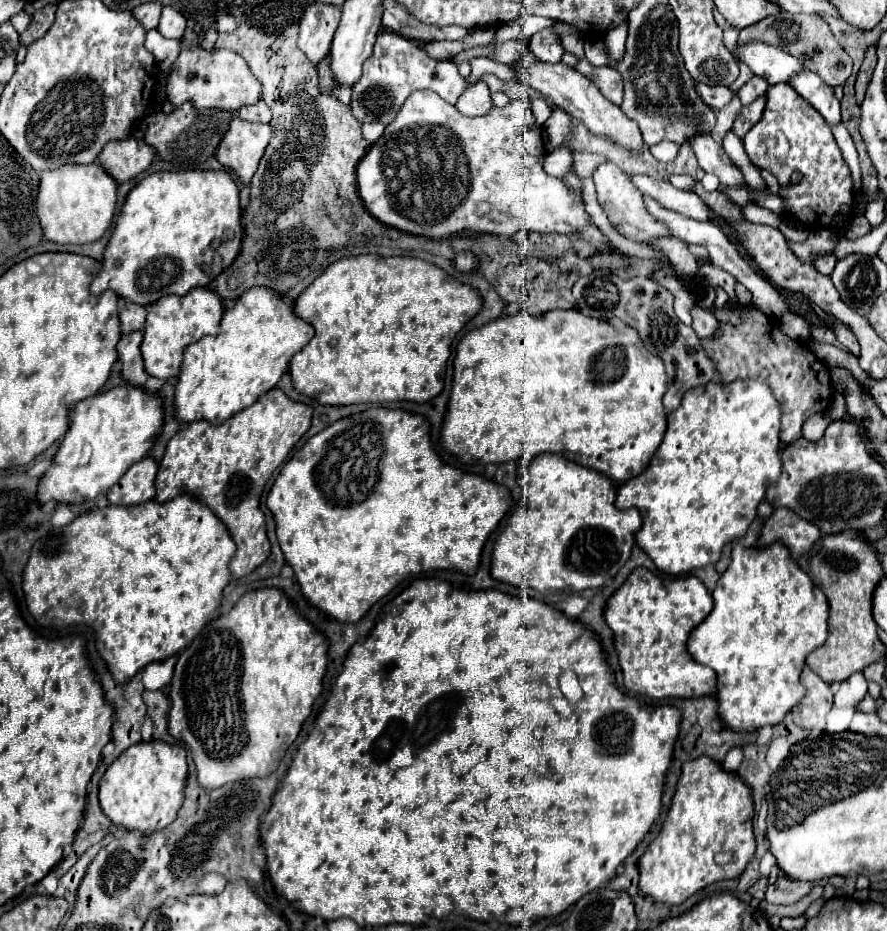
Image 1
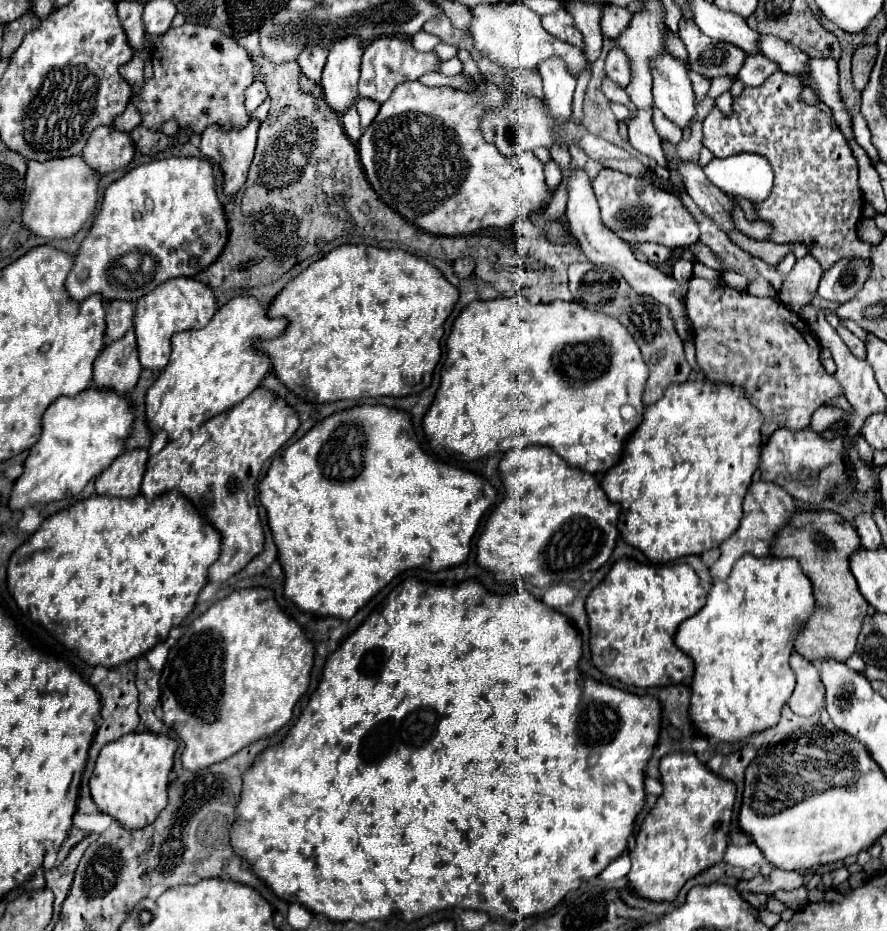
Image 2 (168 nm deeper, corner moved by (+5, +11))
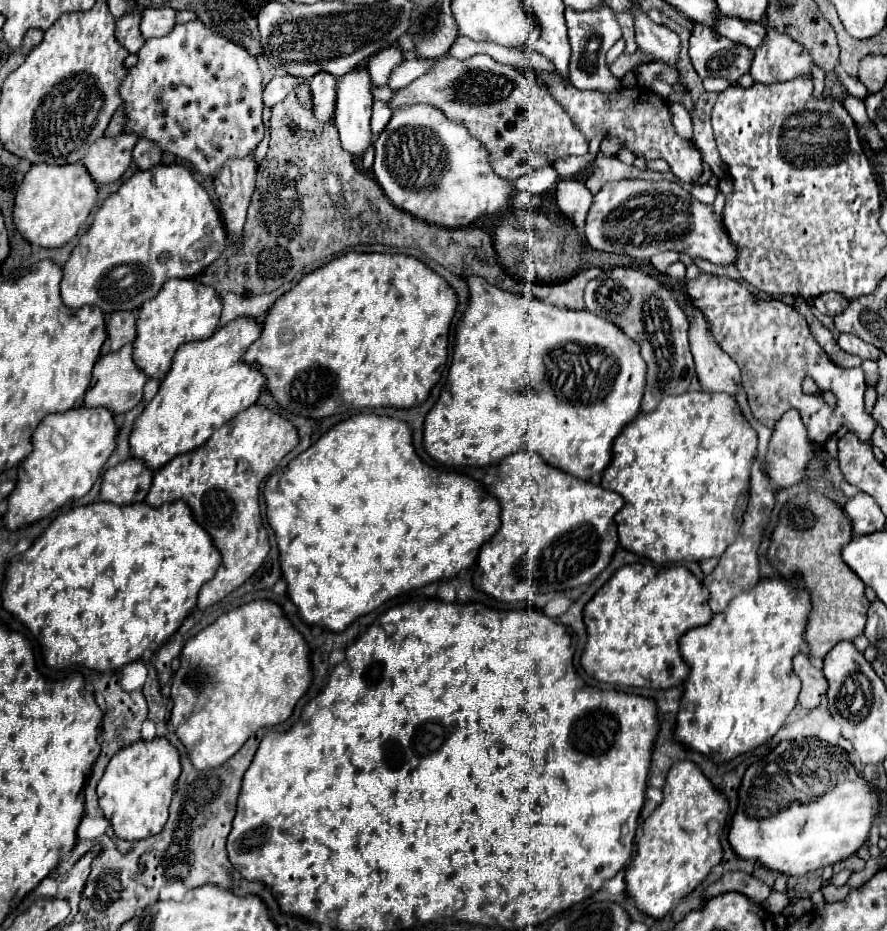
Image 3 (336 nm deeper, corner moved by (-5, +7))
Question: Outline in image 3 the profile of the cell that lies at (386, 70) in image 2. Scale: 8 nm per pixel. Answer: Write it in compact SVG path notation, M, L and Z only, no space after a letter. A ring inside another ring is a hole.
M394 46L390 48L384 48L380 50L378 54L374 54L370 60L368 60L368 74L370 74L370 80L376 84L376 86L384 86L388 82L388 76L390 76L390 70L400 64L404 58L402 58L402 52Z

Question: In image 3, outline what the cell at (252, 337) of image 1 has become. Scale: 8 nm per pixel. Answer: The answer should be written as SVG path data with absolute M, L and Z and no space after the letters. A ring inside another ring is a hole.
M234 320L234 324L220 328L212 338L180 346L170 372L160 382L158 394L134 422L128 440L130 456L142 460L146 468L156 472L174 456L202 446L216 428L250 408L258 400L266 378L256 368L244 364L242 356L258 334L260 326L254 320Z

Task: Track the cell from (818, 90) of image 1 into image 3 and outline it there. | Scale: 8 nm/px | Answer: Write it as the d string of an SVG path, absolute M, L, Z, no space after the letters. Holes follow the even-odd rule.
M722 12L716 14L716 24L714 24L714 30L720 34L720 36L726 36L728 40L732 42L738 42L738 44L744 44L748 48L756 48L760 44L760 40L764 40L764 28L760 24L754 24L754 22L744 22L744 20L738 20L738 18L730 18L730 16L724 16Z

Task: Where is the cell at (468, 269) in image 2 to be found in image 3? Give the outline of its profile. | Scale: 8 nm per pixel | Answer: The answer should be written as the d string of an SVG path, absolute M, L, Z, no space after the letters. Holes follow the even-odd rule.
M478 276L468 278L468 288L470 288L470 306L458 322L456 344L454 344L456 356L452 354L452 366L448 370L446 386L444 386L438 402L432 406L432 410L426 414L426 420L424 420L424 448L426 448L426 452L436 462L446 464L446 466L482 466L482 468L486 468L486 466L496 466L498 460L506 458L510 452L528 448L530 452L538 454L546 464L550 464L550 466L554 464L554 468L568 472L572 476L578 476L582 480L590 480L590 474L604 472L612 460L614 438L640 412L640 402L642 402L644 386L646 386L646 364L640 356L638 344L634 344L634 340L630 340L618 326L610 324L608 320L602 320L596 314L590 314L588 310L576 312L576 310L556 308L556 306L544 304L532 296L522 296L522 294L512 294L512 292L500 290Z

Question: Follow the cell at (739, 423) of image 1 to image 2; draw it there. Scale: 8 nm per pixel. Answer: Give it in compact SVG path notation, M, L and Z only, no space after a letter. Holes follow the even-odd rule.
M688 380L688 382L672 384L670 388L666 388L660 402L656 402L652 406L646 406L644 424L640 424L640 428L632 434L632 440L628 440L628 448L624 450L624 460L620 460L620 464L616 464L616 468L606 472L602 482L600 482L606 496L608 496L608 500L622 506L620 524L618 524L622 538L628 544L632 544L634 548L642 550L652 562L672 562L672 560L688 556L688 554L702 554L706 550L718 548L724 540L728 540L736 532L736 528L740 526L742 500L744 500L744 494L746 494L748 486L752 484L752 476L758 468L758 460L760 460L760 454L762 454L762 434L760 434L762 422L764 422L764 416L752 404L752 400L746 396L746 390L742 386L722 384L722 382L714 382L714 380L694 380L694 382Z

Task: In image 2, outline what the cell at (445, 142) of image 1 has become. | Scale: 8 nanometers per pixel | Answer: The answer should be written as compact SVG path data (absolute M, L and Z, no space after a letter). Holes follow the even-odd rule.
M404 82L380 106L376 120L358 140L358 156L364 166L366 180L378 198L404 216L410 224L436 236L470 234L480 228L508 228L518 220L546 208L552 192L546 184L542 162L532 152L504 156L498 148L482 138L480 120L488 112L498 112L508 102L508 92L496 84L480 84L472 94L464 94L450 86L430 88L422 82Z

